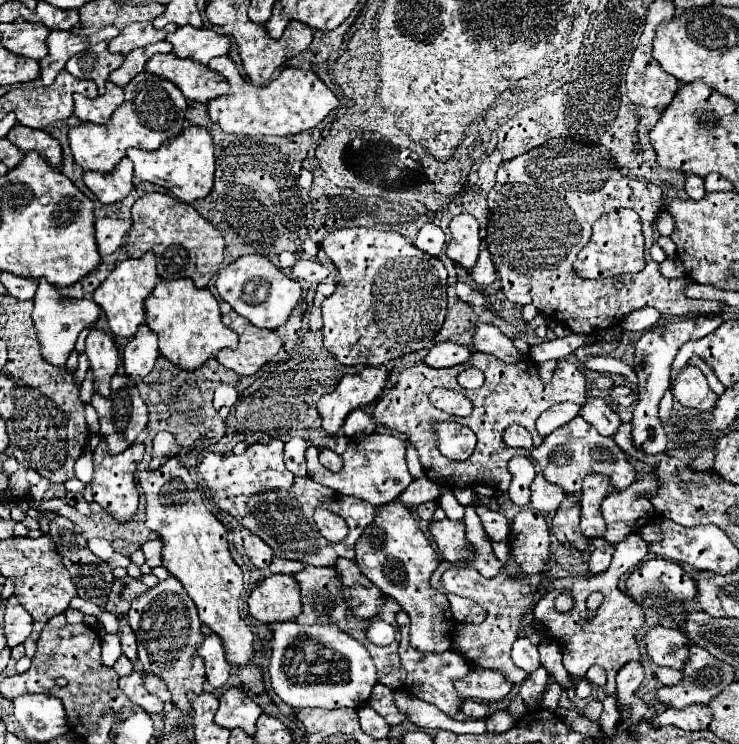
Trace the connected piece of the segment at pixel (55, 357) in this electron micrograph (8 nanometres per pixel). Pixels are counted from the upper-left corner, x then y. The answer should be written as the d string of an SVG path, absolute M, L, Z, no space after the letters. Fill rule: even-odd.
M39 278L39 290L33 298L33 304L35 304L33 324L37 332L37 342L41 346L41 356L53 366L65 366L71 350L75 348L75 340L79 332L85 328L91 328L99 320L101 308L91 298L81 298L81 300L61 298L55 286L51 286L45 278Z

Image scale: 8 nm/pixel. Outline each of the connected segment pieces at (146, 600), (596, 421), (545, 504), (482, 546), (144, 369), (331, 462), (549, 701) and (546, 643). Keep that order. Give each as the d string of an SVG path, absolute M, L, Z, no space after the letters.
M173 576L159 582L155 588L147 590L143 596L133 600L129 610L129 626L133 628L139 644L139 660L143 670L165 680L171 702L185 714L193 716L193 708L187 700L187 692L201 694L205 682L205 666L197 656L197 646L203 640L201 622L193 600L189 600L185 588L177 584Z
M591 398L585 406L581 406L579 416L583 416L589 424L593 424L601 436L609 438L613 438L617 428L621 426L621 418L603 398Z
M533 462L533 464L535 464L535 470L537 470L537 476L531 484L531 496L535 500L535 510L541 510L543 514L547 514L547 512L555 514L559 504L563 502L565 494L561 492L561 488L557 488L555 484L545 480L545 476L541 474L541 468L537 466L537 462Z
M467 506L465 526L467 526L467 538L469 538L471 548L473 548L473 560L469 560L467 564L471 564L477 570L485 570L486 578L496 576L503 568L503 564L493 554L491 540L487 538L485 530L483 530L483 524L481 524L473 506Z
M147 324L141 326L141 330L129 340L123 352L123 368L125 374L131 378L145 378L159 356L157 350L157 336L147 328Z
M321 450L319 460L321 460L321 464L323 464L327 470L331 470L331 472L339 472L339 470L343 468L341 456L337 456L337 454L331 452L331 450Z
M549 678L549 686L543 694L543 706L547 710L557 710L557 704L559 704L559 686L555 684L553 678Z
M549 638L541 640L539 654L541 654L541 664L545 666L547 674L553 676L561 686L565 686L565 688L571 686L571 676L561 664L561 650L557 648L557 644L553 644L553 640L549 640Z

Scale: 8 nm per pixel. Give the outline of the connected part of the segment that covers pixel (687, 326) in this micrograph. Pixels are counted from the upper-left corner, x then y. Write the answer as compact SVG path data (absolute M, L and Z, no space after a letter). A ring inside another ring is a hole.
M719 314L713 316L695 316L685 320L673 320L663 322L647 330L641 340L635 344L635 372L639 376L639 402L633 410L633 444L647 454L659 454L667 448L667 436L663 430L663 424L659 420L659 400L671 386L671 364L679 352L679 348L689 340L699 340L711 332L715 332L723 324L723 318Z

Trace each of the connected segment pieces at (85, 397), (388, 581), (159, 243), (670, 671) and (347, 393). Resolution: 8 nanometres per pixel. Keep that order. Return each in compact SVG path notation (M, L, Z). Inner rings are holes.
M87 372L87 378L85 378L85 382L81 384L79 396L81 396L81 400L83 400L85 404L91 402L91 396L93 396L93 374L91 374L91 372Z
M395 501L390 503L389 520L385 524L376 522L379 507L375 515L374 521L365 528L365 532L361 534L361 538L355 544L355 552L357 552L357 566L359 570L375 584L381 588L383 594L395 598L399 602L399 606L407 612L409 620L411 620L411 646L417 648L419 652L443 652L451 648L451 636L455 630L455 618L451 616L451 608L449 608L449 600L443 592L433 590L429 586L429 578L435 572L435 568L439 566L439 556L435 554L435 550L431 548L429 540L423 536L423 532L417 528L415 518L411 516L411 512L403 506L403 504Z
M145 194L133 204L131 222L127 238L129 258L139 258L147 250L155 252L161 278L191 278L197 288L207 288L209 280L221 270L225 240L221 232L189 204L169 194Z
M657 668L655 676L665 684L665 686L673 686L679 684L683 680L683 672L675 670L675 668Z
M367 366L359 374L347 374L339 382L335 392L323 396L317 402L317 410L323 420L321 428L327 434L339 432L349 412L371 404L381 394L381 390L387 384L387 378L389 378L389 372L385 366L379 366L379 368Z

